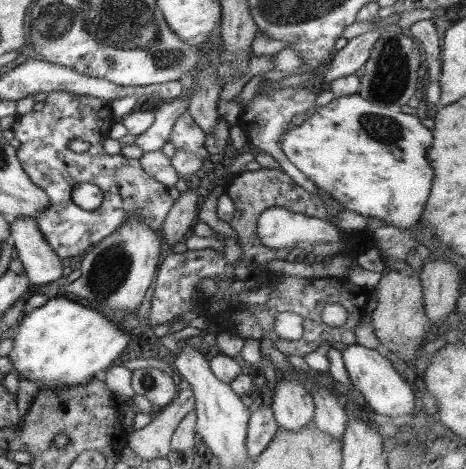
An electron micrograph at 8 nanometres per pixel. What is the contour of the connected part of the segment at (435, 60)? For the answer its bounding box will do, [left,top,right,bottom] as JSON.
[410,20,441,82]

